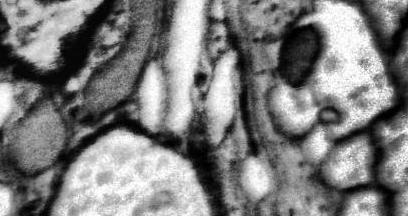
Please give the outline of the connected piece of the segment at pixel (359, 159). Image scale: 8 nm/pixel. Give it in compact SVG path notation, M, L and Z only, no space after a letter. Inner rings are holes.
M369 131L355 133L347 139L337 141L333 151L329 153L327 161L321 165L321 177L329 187L349 191L353 187L367 187L375 181L375 163L377 163L377 147Z

